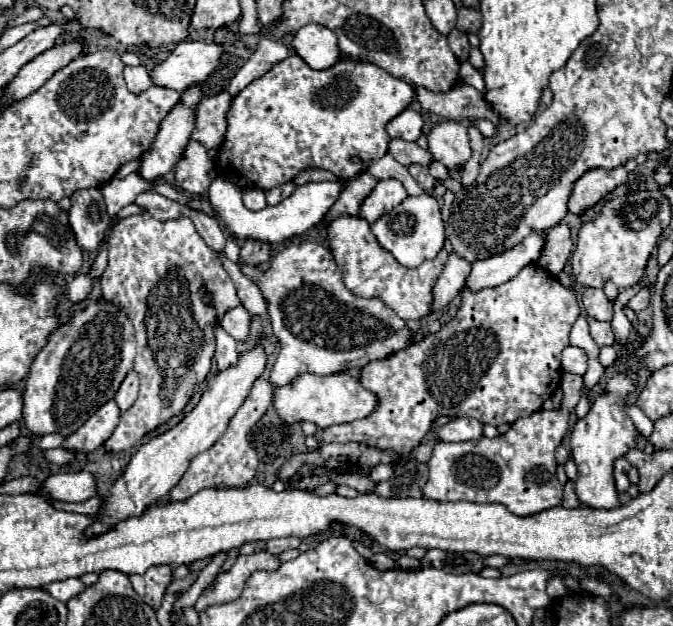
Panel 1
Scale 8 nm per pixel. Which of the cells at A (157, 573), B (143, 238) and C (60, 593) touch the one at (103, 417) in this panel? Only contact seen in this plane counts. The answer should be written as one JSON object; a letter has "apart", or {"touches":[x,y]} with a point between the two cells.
{"A":"apart","B":{"touches":[114,428]},"C":"apart"}

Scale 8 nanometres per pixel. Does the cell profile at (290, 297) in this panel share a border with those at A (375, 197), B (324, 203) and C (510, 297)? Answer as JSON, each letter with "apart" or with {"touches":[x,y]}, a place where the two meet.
{"A":"apart","B":{"touches":[234,237]},"C":{"touches":[383,357]}}

